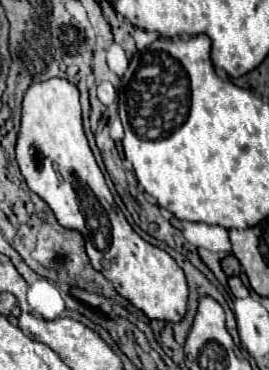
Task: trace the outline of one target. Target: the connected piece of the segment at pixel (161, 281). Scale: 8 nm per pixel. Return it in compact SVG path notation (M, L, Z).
M48 79L28 87L22 101L22 121L16 141L16 161L28 183L28 187L40 195L48 207L54 211L58 223L66 229L78 231L86 241L86 253L94 265L106 279L112 281L114 289L132 301L134 307L142 309L150 319L160 321L180 321L186 313L188 287L182 269L176 261L160 247L144 241L126 221L124 213L116 207L114 197L104 181L104 175L94 159L92 149L88 147L88 139L82 127L82 111L80 111L80 91L68 79Z

